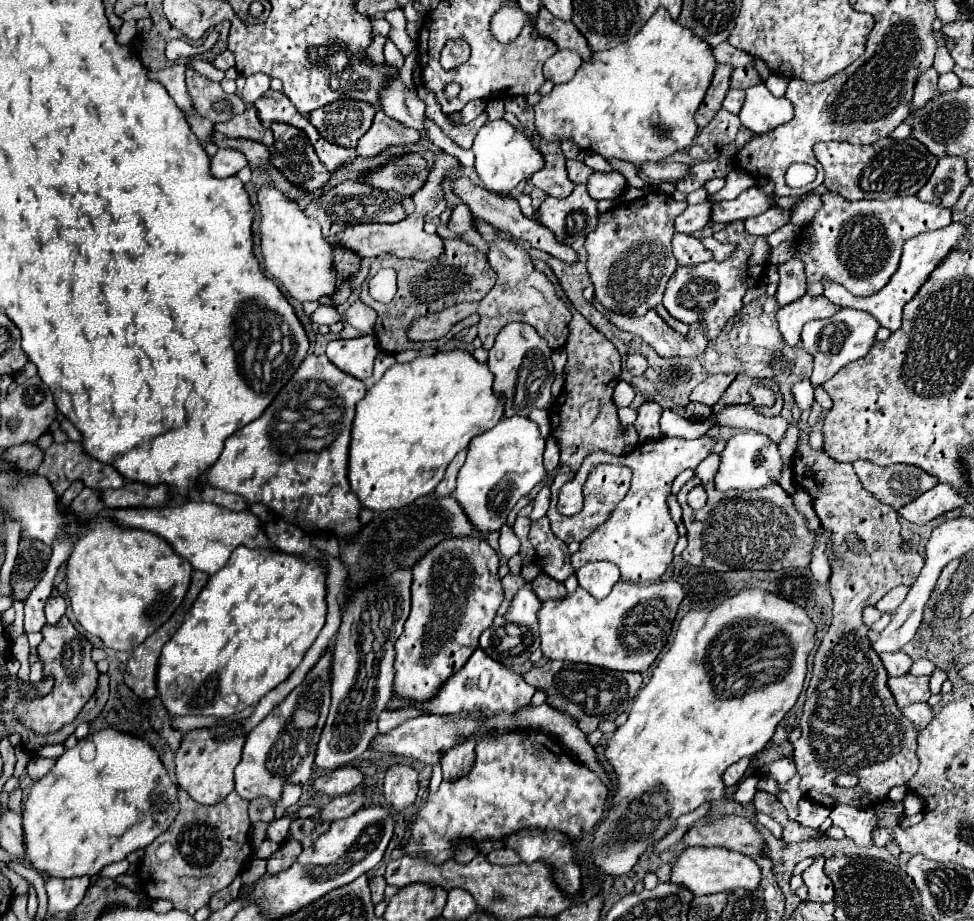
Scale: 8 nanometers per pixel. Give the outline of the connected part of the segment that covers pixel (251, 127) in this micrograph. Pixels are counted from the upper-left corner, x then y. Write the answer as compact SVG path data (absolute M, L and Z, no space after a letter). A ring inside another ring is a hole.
M248 106L244 114L228 120L224 124L216 124L214 128L216 128L216 132L220 132L228 138L246 138L246 140L254 140L254 142L260 142L266 146L274 144L272 130L260 122L254 106Z

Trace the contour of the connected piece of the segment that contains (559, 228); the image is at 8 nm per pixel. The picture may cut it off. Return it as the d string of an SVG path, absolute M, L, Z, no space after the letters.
M576 184L566 198L546 198L540 206L540 222L548 226L564 244L586 238L598 224L598 200L592 198L584 184Z

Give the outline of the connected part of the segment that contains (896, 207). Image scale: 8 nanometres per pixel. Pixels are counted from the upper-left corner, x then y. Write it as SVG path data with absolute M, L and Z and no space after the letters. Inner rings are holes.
M828 192L828 194L822 194L822 200L824 200L824 206L818 210L818 214L812 218L812 222L806 224L802 230L802 240L808 238L814 242L812 250L804 256L808 282L820 282L822 276L828 276L830 280L836 280L848 292L852 292L854 296L860 296L860 298L880 292L890 282L890 278L894 276L894 272L900 264L902 244L908 238L912 238L924 230L938 230L938 228L948 226L952 222L950 208L922 202L922 200L918 200L918 196L896 196L890 200L844 202L838 194Z

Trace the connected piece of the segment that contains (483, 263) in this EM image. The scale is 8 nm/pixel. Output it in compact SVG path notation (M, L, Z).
M444 240L444 244L446 252L442 254L442 258L430 262L420 262L414 258L400 260L392 254L382 254L374 260L370 274L376 274L380 268L394 268L398 274L398 292L390 304L376 304L368 294L368 282L362 284L360 300L378 312L376 338L384 352L396 354L402 350L420 348L422 344L406 338L406 330L418 316L428 316L430 312L440 312L460 302L480 302L496 284L496 270L480 250L466 244L464 240Z

